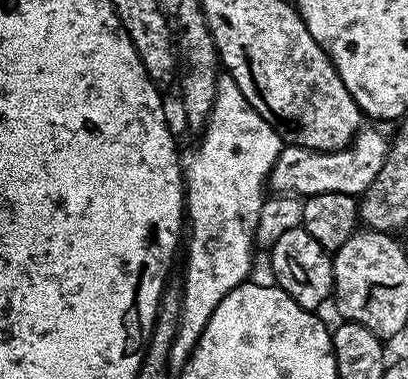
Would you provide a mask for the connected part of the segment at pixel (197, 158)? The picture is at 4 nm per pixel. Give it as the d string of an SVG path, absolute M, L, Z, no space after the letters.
M227 75L217 80L216 102L202 136L200 150L186 165L188 270L182 284L180 324L172 344L171 360L177 363L188 360L217 301L249 280L266 182L282 148L282 138L275 127L250 107L246 95Z

